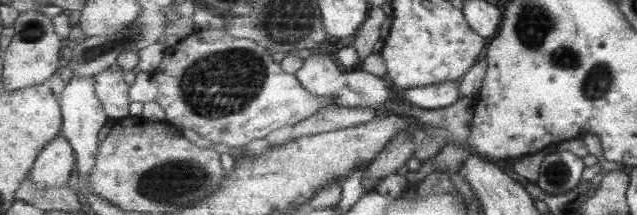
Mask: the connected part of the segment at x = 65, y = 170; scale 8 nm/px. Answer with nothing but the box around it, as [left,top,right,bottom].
[31,137,77,188]

